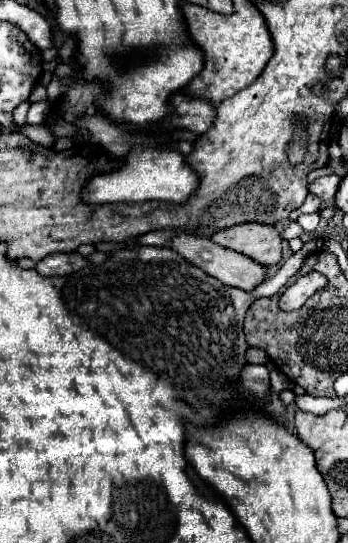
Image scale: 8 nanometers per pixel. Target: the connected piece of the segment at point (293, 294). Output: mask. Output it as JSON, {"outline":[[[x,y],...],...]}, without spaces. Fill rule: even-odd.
{"outline":[[[311,271],[303,277],[299,277],[293,285],[289,285],[285,289],[285,293],[279,297],[279,307],[283,311],[297,311],[301,309],[301,305],[311,297],[315,295],[319,289],[327,287],[327,277],[319,275],[317,271]]]}

